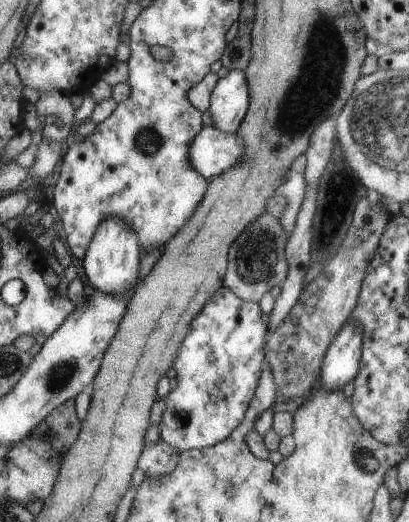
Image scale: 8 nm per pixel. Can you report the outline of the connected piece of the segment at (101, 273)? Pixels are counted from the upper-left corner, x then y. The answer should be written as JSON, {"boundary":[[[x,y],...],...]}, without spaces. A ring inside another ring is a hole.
{"boundary":[[[108,217],[96,227],[94,238],[92,238],[82,259],[84,274],[93,290],[99,290],[109,295],[125,295],[130,289],[134,290],[136,284],[138,284],[137,276],[139,275],[140,246],[137,242],[137,234],[138,232],[120,217]]]}

